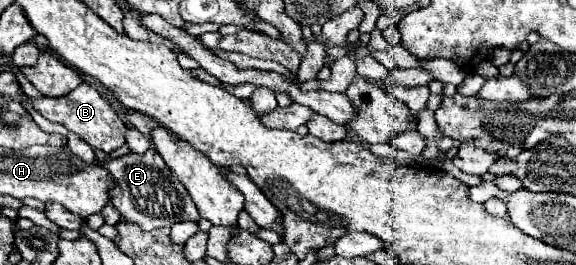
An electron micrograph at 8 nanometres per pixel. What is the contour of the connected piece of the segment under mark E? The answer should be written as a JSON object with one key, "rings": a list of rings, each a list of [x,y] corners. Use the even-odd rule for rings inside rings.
{"rings":[[[149,148],[145,154],[129,152],[119,158],[109,158],[105,162],[99,162],[113,178],[113,186],[109,190],[113,206],[121,212],[123,220],[131,220],[139,224],[143,230],[155,230],[163,226],[173,226],[177,222],[199,222],[199,212],[183,184],[177,180],[177,176],[167,168],[163,158],[157,150]]]}

